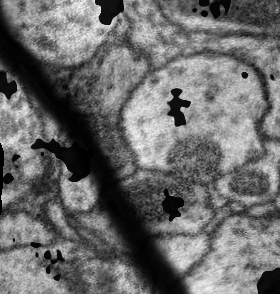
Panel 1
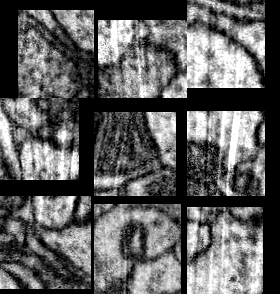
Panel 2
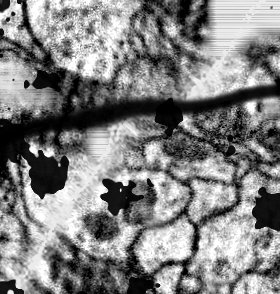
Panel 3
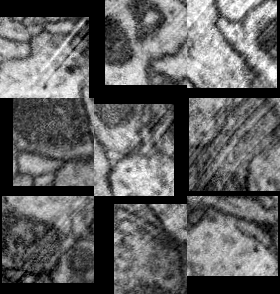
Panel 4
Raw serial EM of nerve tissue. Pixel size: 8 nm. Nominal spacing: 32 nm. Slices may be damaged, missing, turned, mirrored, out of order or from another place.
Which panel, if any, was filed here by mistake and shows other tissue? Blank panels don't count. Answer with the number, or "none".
none

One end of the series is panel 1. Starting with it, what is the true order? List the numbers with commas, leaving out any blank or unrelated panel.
1, 2, 3, 4

